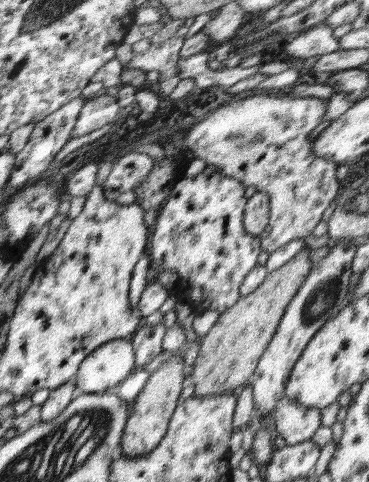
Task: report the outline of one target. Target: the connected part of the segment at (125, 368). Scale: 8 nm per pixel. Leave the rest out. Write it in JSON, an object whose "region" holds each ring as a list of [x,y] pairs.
{"region":[[[114,339],[99,346],[80,363],[75,374],[78,392],[111,390],[133,372],[135,352],[130,339]]]}

